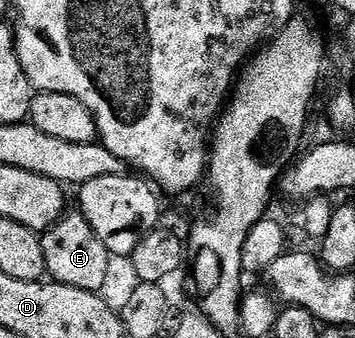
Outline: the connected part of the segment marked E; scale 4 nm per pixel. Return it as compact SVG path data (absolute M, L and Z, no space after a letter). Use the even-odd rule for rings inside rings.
M66 210L60 221L41 235L41 244L45 270L52 282L72 285L74 289L104 292L105 282L109 279L111 256L107 245L95 237L91 225L87 225L87 217L83 217L80 210Z

